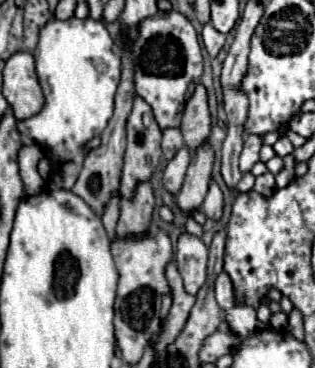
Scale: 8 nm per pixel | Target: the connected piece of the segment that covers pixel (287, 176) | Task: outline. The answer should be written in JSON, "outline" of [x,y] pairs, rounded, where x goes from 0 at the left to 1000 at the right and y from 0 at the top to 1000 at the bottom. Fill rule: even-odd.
{"outline":[[[924,418],[905,424],[898,440],[905,440],[898,462],[873,478],[873,489],[879,489],[879,511],[905,511],[905,505],[937,484],[937,435],[930,435],[930,424],[924,424]]]}

